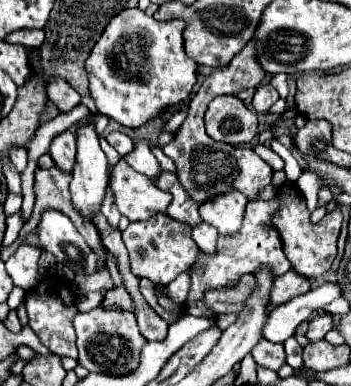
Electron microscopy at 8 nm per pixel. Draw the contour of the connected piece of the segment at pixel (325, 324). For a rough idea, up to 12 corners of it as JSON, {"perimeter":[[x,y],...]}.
{"perimeter":[[330,314],[316,316],[306,332],[310,342],[318,342],[330,330]]}

